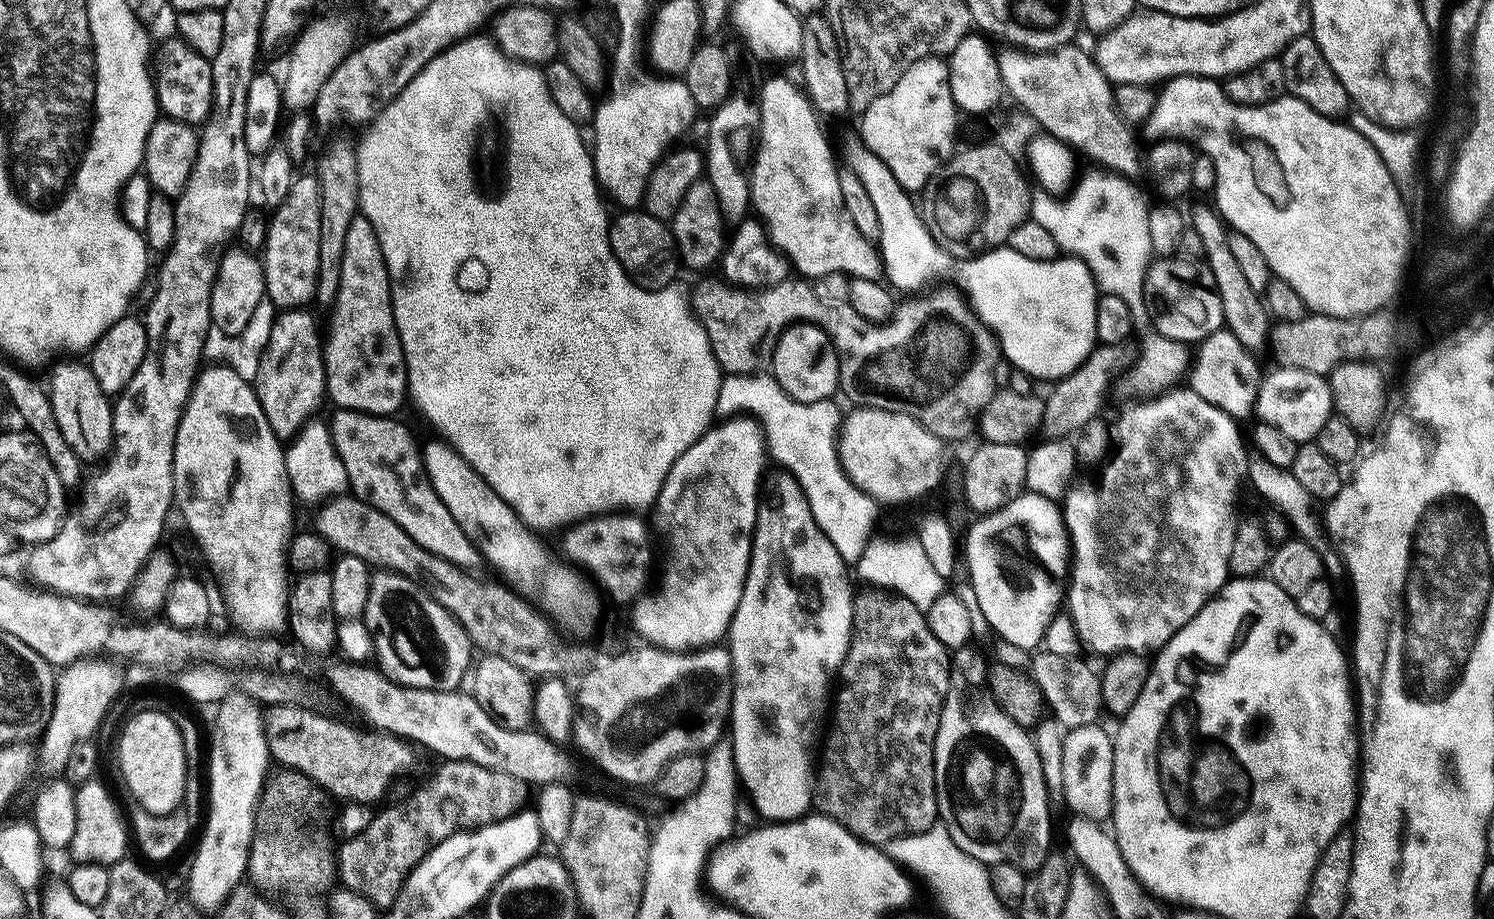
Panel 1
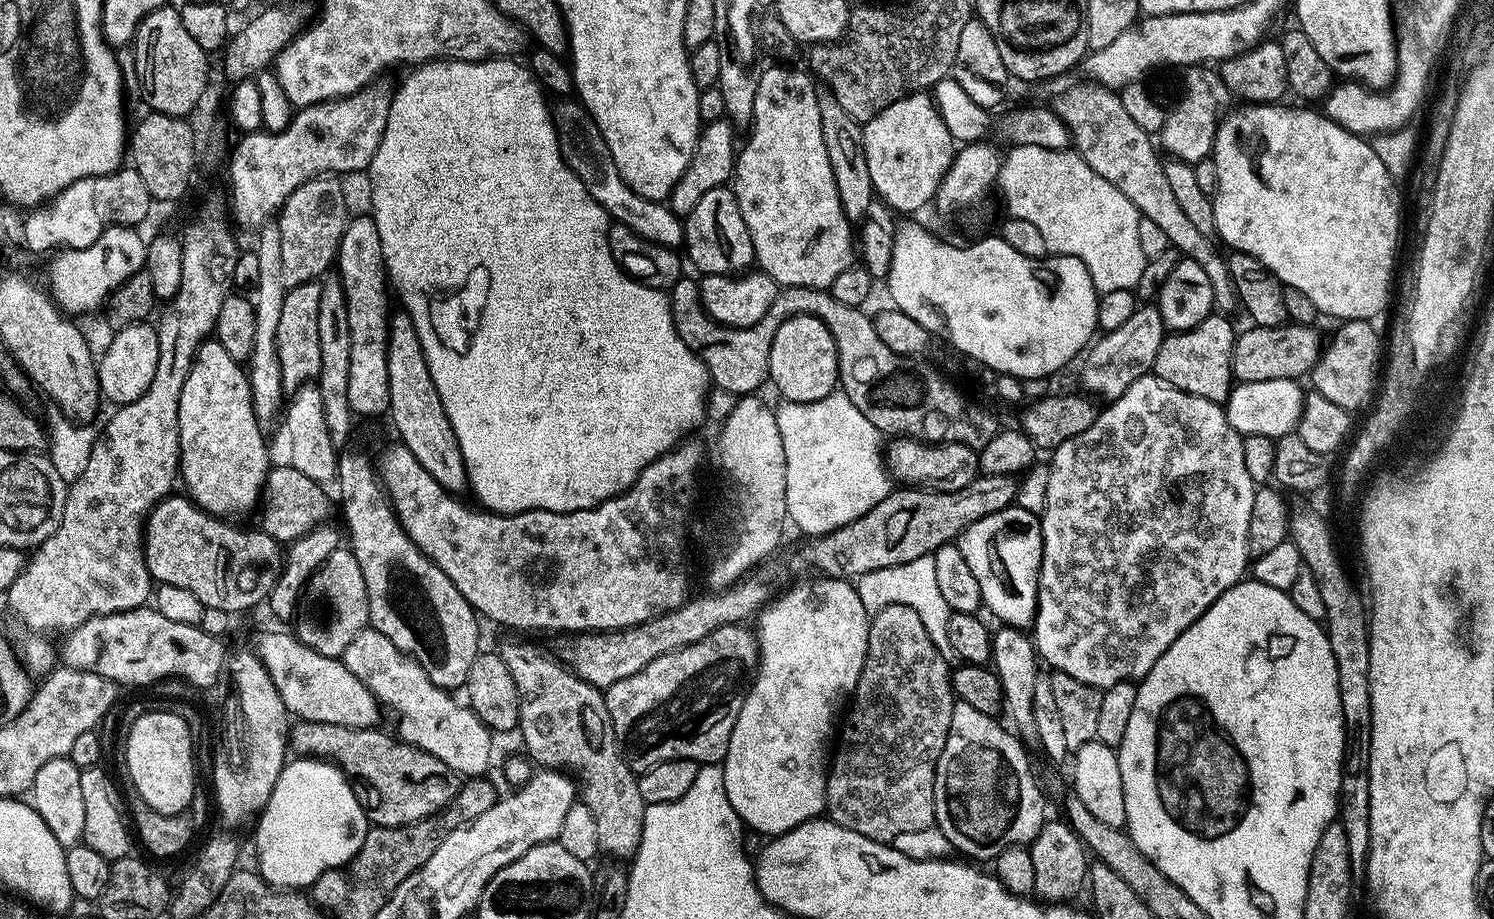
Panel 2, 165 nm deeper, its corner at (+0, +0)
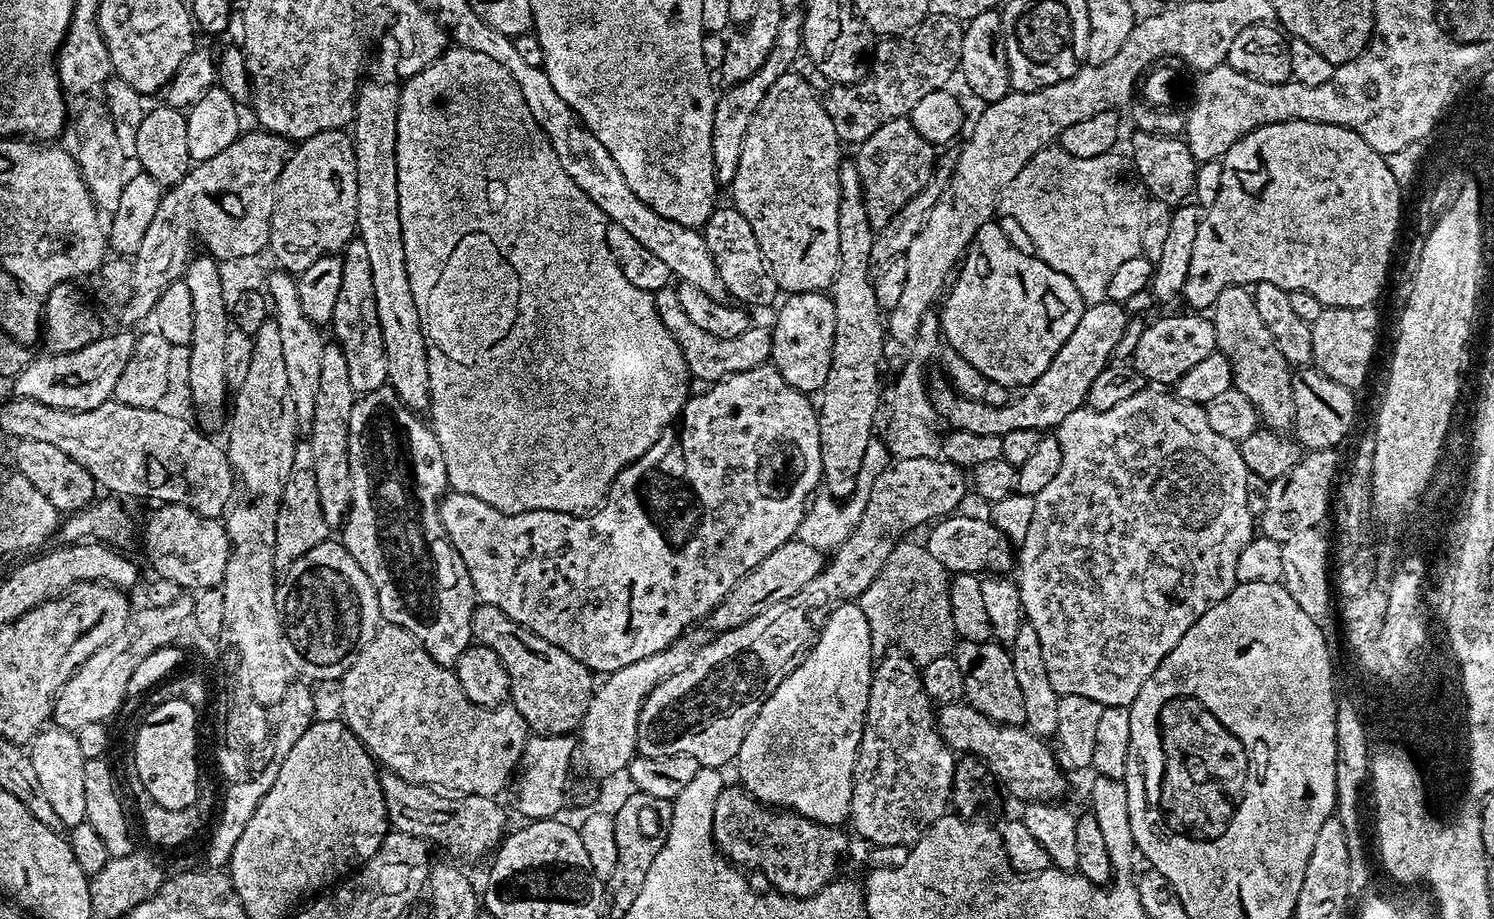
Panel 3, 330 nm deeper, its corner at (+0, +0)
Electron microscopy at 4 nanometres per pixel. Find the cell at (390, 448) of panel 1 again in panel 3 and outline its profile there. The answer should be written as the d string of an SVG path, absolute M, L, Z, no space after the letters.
M770 362L754 366L754 370L746 370L742 374L727 376L705 388L708 389L697 396L696 393L689 395L675 427L665 432L658 442L654 442L654 446L650 446L650 450L646 450L642 458L623 468L608 487L604 503L587 514L558 510L530 510L509 514L482 502L482 498L474 498L474 494L449 491L440 502L442 526L446 526L446 534L470 574L477 601L480 604L498 606L502 614L526 626L526 630L530 630L538 638L546 638L546 642L558 646L558 650L566 650L570 658L578 658L578 662L582 662L582 666L586 666L589 672L607 674L622 670L622 666L630 666L630 662L642 662L642 658L650 658L650 654L666 650L687 633L684 631L691 624L696 624L699 620L701 623L707 618L745 574L754 570L764 558L770 558L770 554L774 554L778 546L793 539L808 510L810 497L817 491L815 488L819 489L822 484L820 417L817 405L808 401L811 400L809 393L790 386L790 382L786 382L786 378L782 378L782 374L778 374L778 370Z

